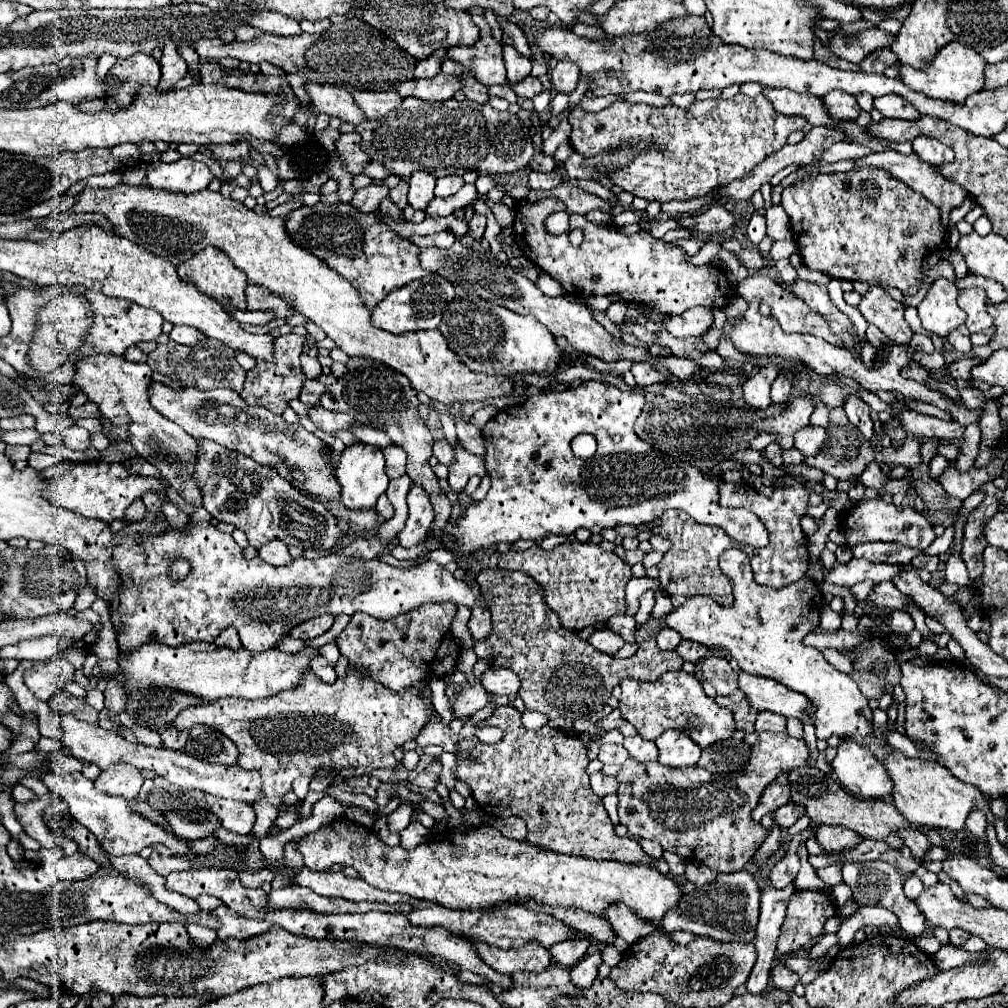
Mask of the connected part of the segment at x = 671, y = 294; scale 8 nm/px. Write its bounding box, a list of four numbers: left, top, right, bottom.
[512,197,736,315]

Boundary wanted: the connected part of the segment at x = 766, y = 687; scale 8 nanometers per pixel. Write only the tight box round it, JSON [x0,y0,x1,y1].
[740,673,816,765]

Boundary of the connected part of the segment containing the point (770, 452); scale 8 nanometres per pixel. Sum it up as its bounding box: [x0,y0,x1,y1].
[765,443,783,468]

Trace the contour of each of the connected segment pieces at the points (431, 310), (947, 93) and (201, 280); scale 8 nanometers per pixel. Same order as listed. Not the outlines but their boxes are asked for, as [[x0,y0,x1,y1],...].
[[372,277,454,333],[894,43,984,103],[178,245,248,309]]

